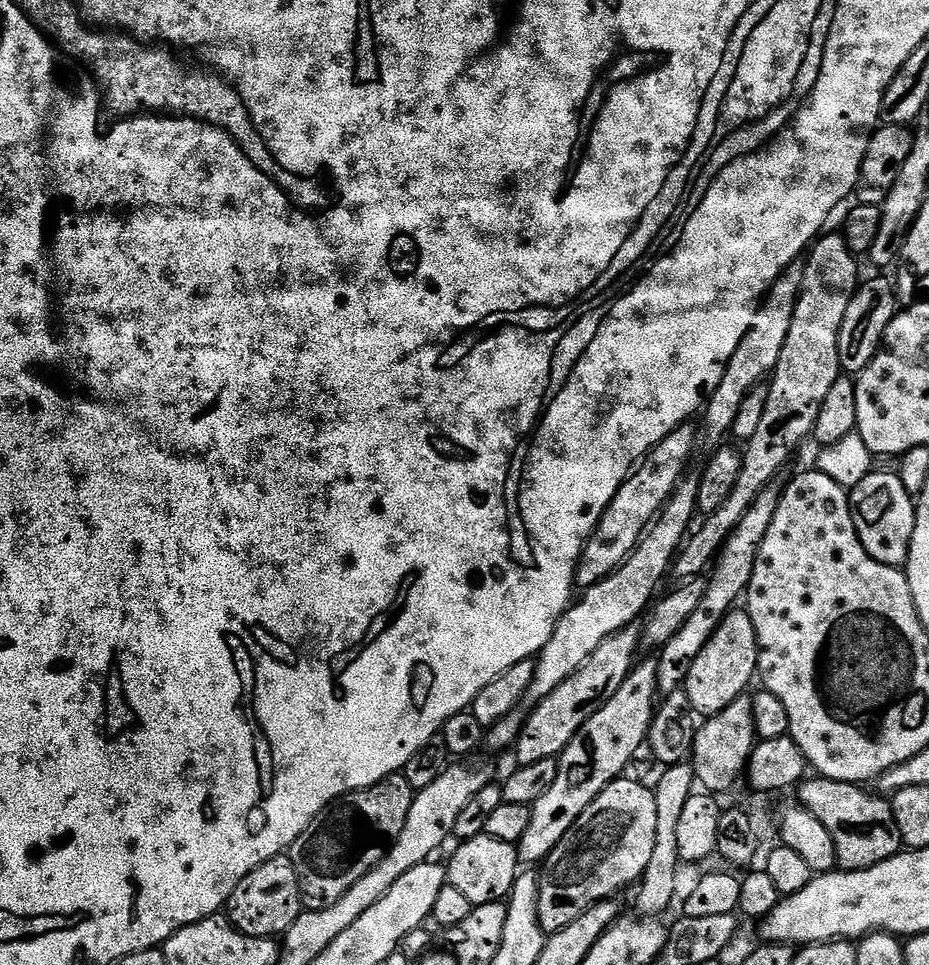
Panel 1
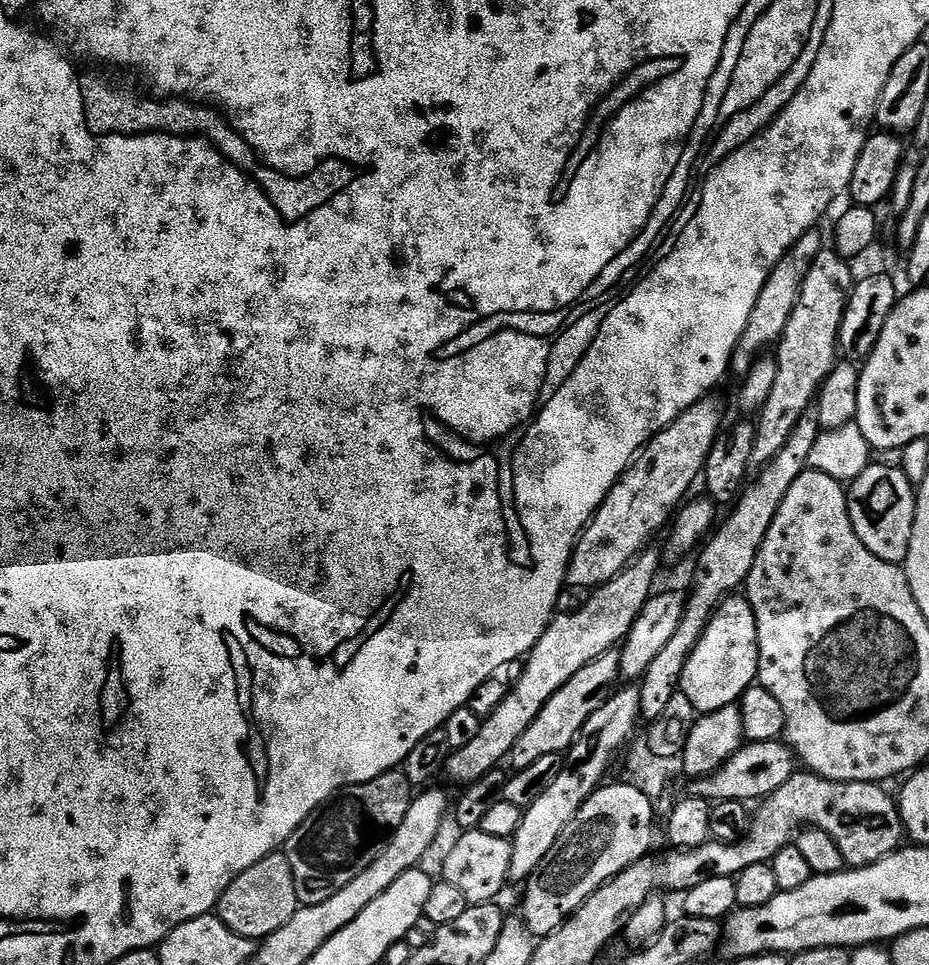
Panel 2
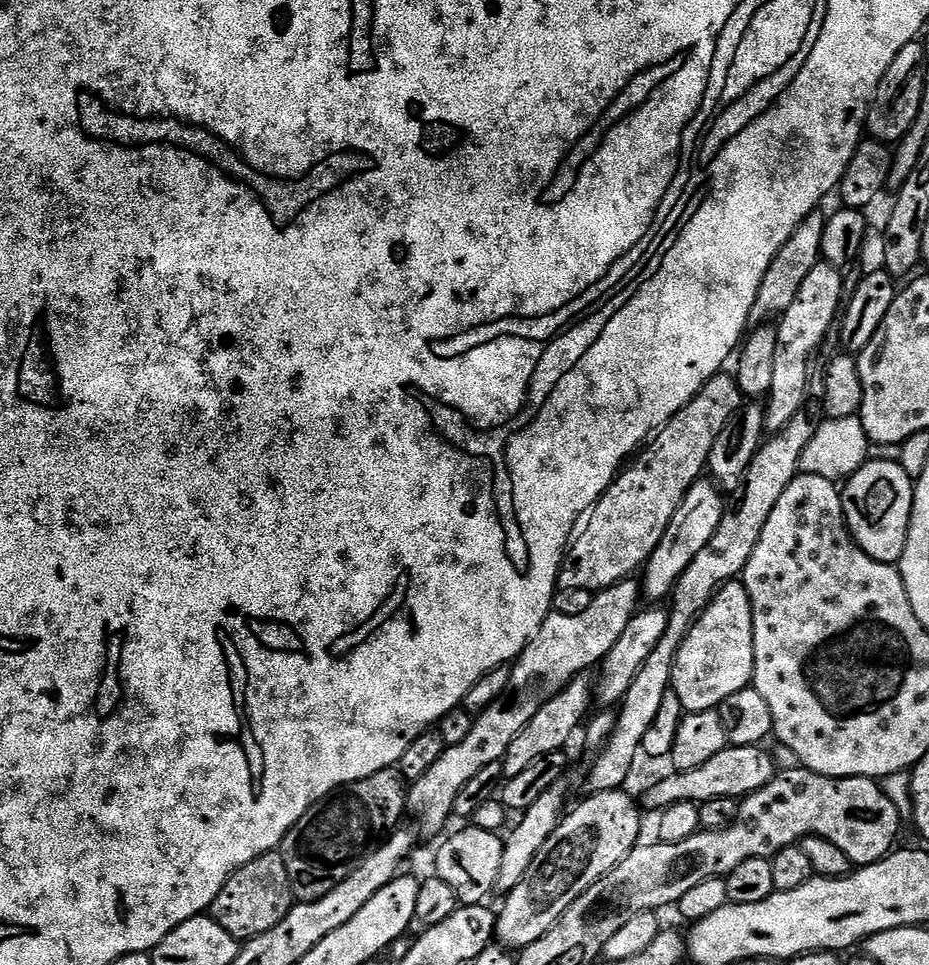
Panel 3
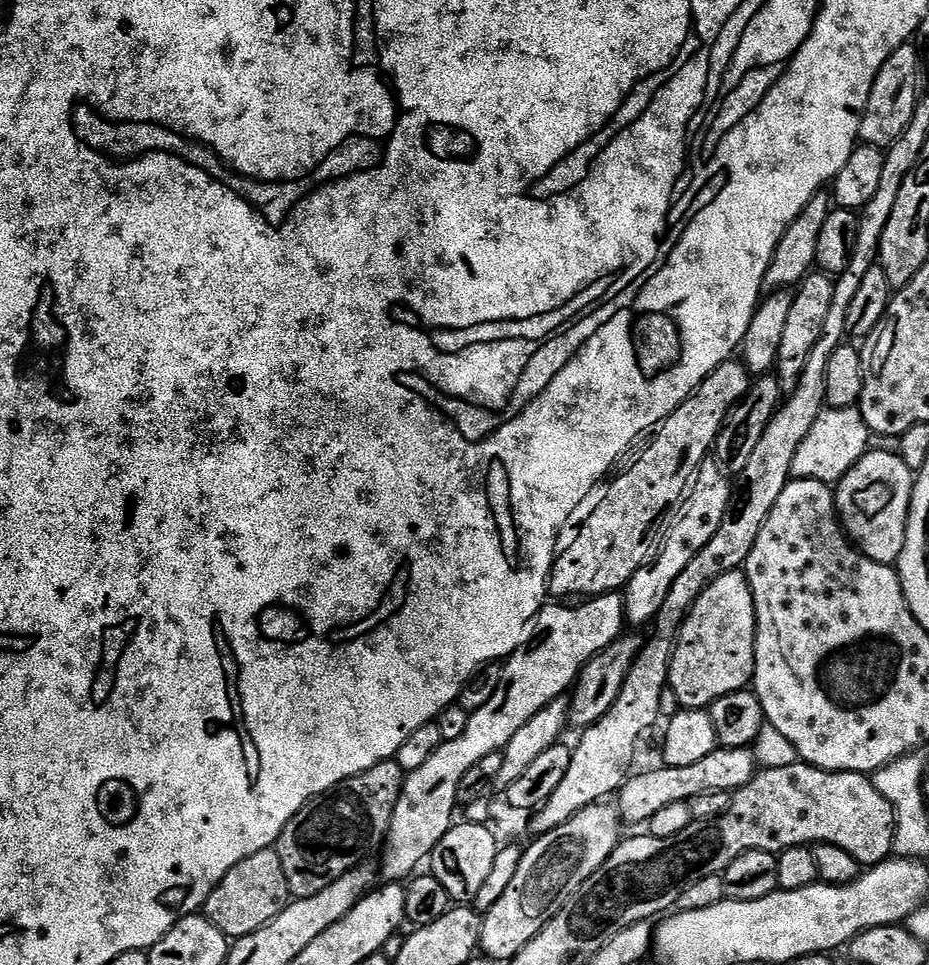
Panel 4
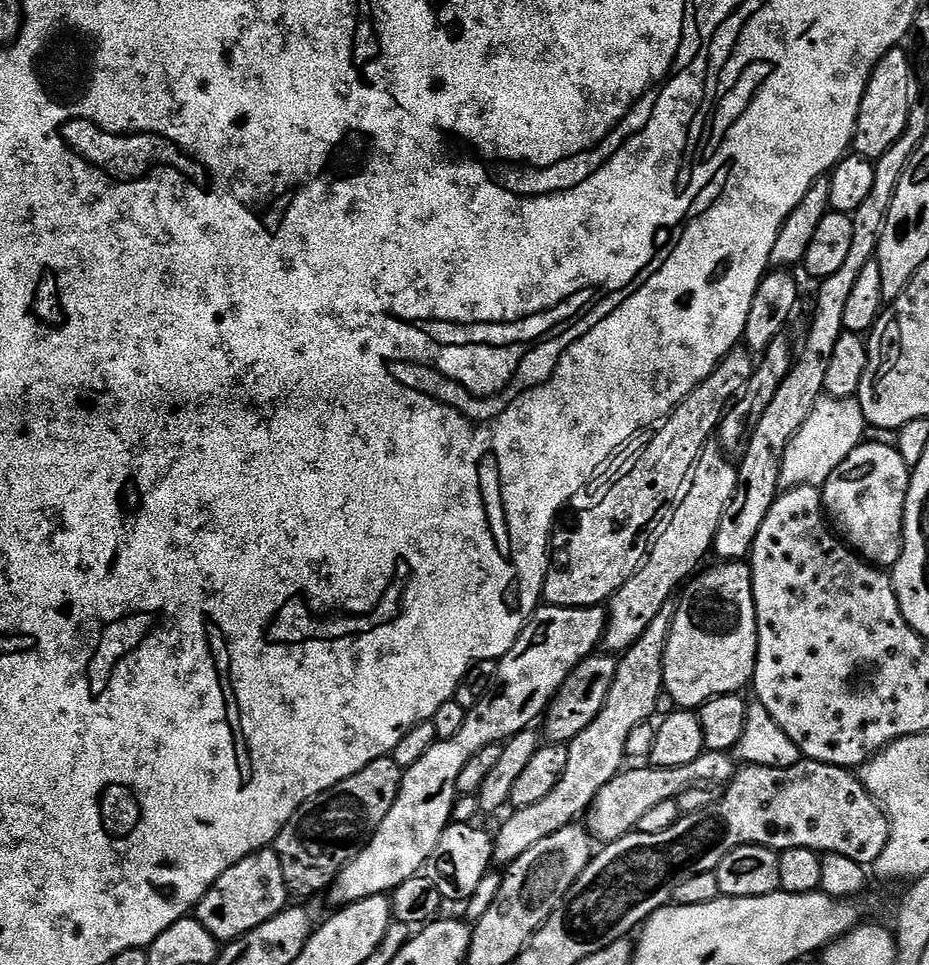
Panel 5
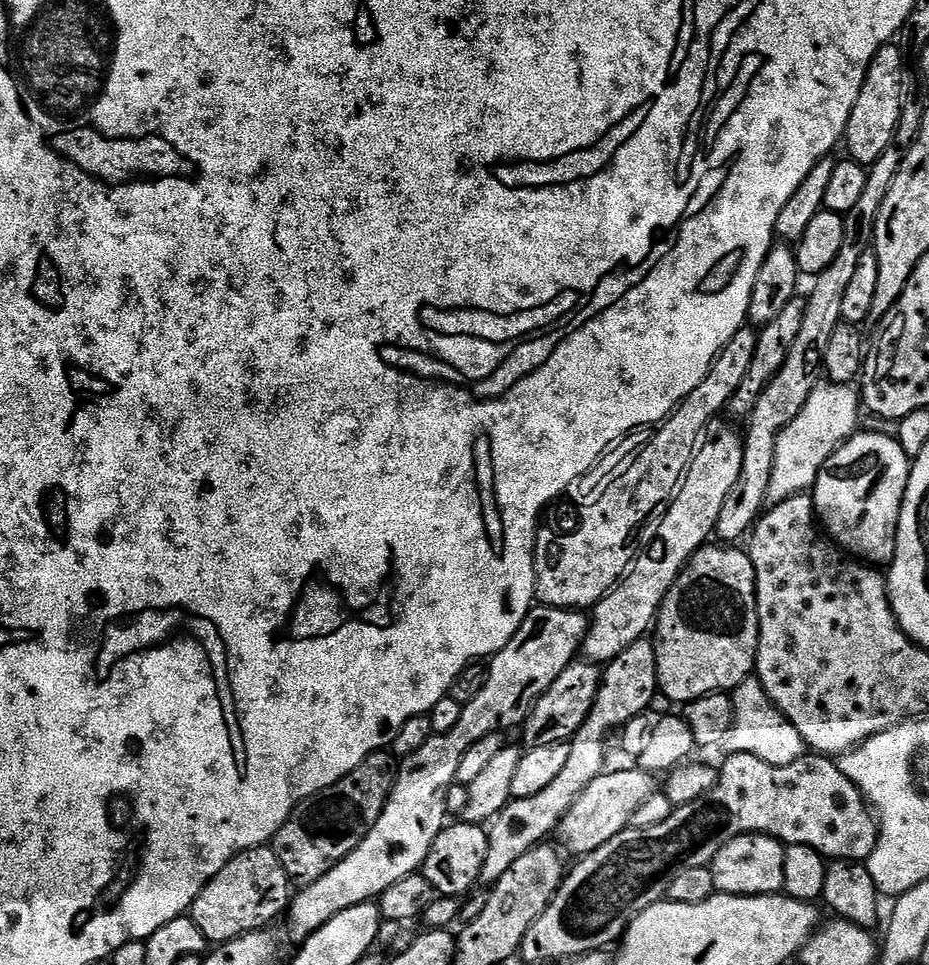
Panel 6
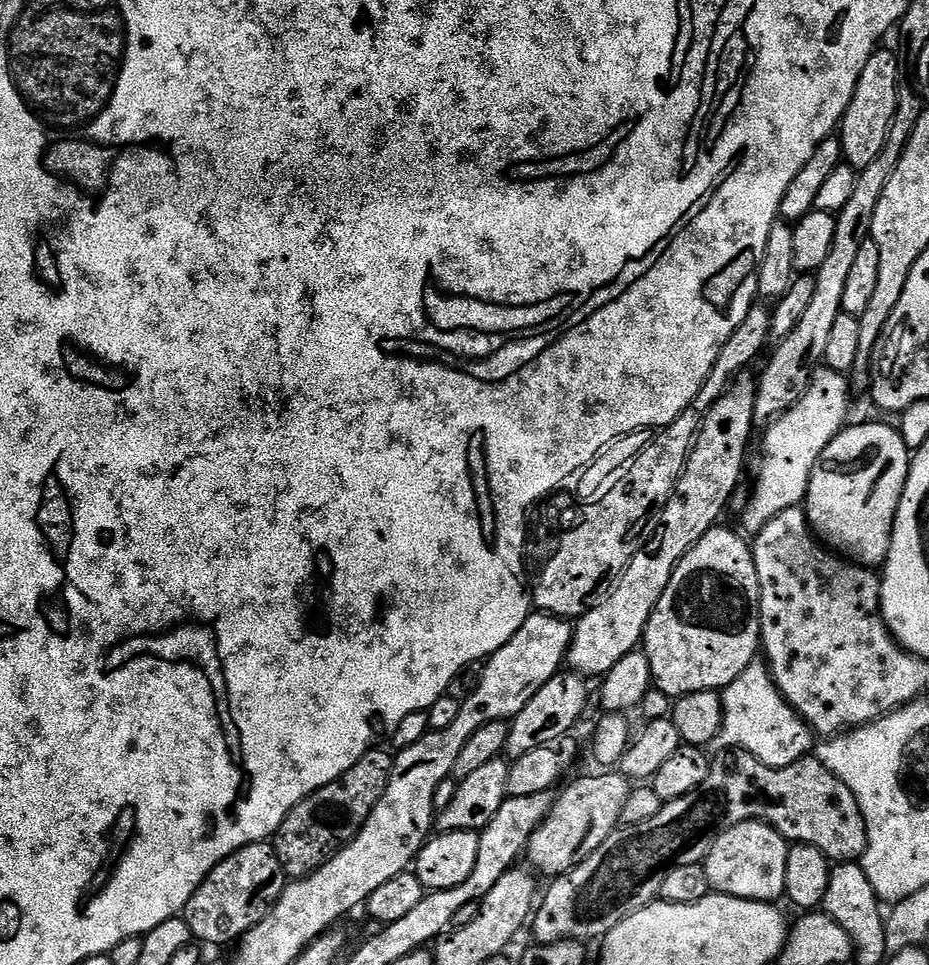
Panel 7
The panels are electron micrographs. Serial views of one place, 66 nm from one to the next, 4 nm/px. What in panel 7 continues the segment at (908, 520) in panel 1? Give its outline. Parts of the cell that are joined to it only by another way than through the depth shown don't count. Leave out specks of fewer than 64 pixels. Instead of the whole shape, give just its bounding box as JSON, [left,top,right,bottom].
[802,423,910,570]

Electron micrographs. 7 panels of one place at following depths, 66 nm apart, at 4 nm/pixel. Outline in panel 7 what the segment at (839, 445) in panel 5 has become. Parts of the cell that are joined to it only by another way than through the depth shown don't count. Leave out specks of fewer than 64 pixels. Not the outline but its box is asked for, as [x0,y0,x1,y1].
[742,366,850,534]

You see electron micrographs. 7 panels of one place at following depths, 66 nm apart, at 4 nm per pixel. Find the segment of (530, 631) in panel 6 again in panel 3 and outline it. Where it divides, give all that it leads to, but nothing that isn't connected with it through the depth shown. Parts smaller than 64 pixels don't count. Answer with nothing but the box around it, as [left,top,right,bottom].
[407,578,642,836]

